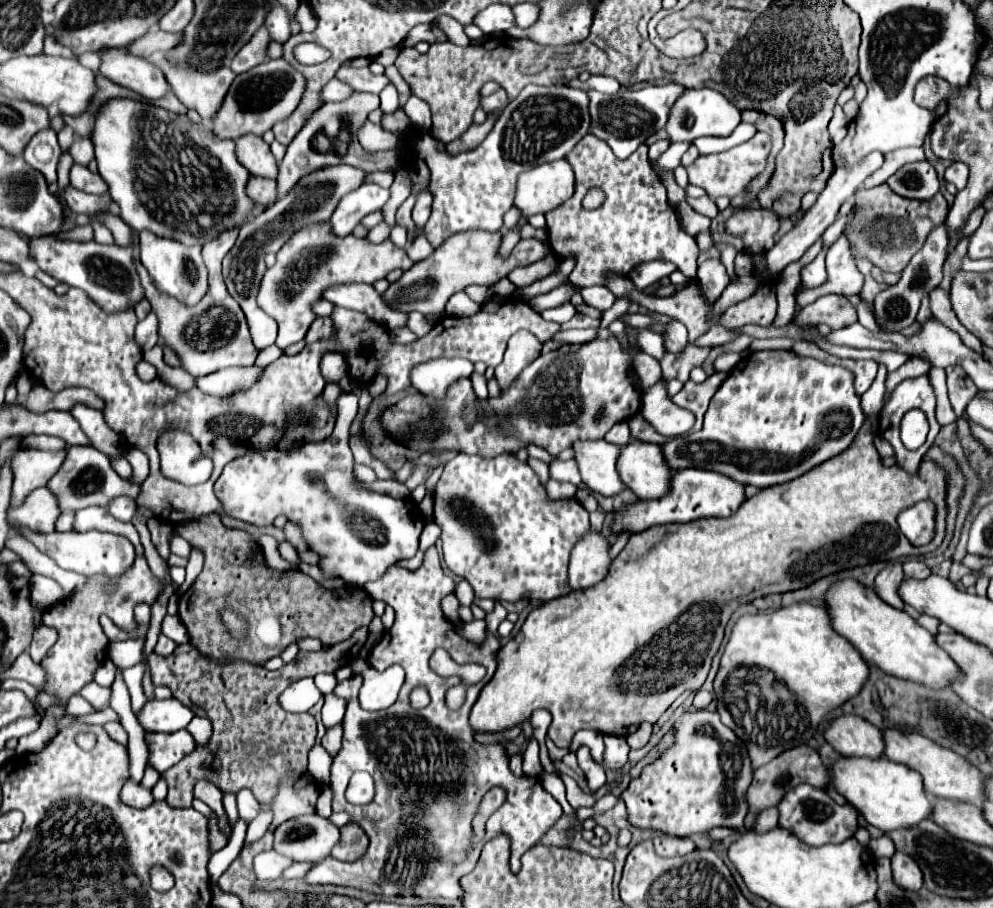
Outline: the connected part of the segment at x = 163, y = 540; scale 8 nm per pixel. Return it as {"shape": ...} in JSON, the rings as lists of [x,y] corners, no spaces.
{"shape":[[[151,518],[147,522],[147,528],[151,532],[151,540],[153,540],[157,552],[161,554],[161,558],[167,560],[169,558],[169,536],[173,534],[173,528],[167,522],[163,522],[161,518]]]}

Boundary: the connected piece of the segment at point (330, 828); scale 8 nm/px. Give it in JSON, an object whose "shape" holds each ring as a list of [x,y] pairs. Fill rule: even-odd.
{"shape":[[[307,814],[283,822],[275,830],[273,848],[293,862],[315,864],[327,858],[339,840],[341,832],[337,826],[319,814]]]}

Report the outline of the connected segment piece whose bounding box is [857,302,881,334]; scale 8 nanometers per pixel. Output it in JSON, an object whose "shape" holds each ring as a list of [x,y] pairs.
{"shape":[[[861,302],[861,304],[859,304],[859,310],[857,310],[857,312],[859,312],[859,322],[861,322],[867,330],[871,330],[871,332],[875,332],[875,334],[881,330],[879,326],[875,326],[875,318],[869,314],[869,310],[867,310],[865,302]]]}

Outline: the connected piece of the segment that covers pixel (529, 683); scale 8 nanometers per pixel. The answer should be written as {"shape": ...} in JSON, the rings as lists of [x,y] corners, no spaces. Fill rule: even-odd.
{"shape":[[[866,416],[851,450],[817,466],[811,474],[795,478],[795,482],[761,490],[729,518],[661,524],[631,536],[603,582],[569,592],[529,612],[519,636],[511,638],[497,652],[495,678],[485,686],[471,710],[471,726],[475,730],[499,732],[527,720],[535,708],[545,708],[553,714],[547,736],[559,748],[569,748],[575,732],[581,728],[625,736],[637,730],[641,722],[655,724],[685,690],[697,692],[703,686],[711,660],[721,646],[725,626],[737,606],[757,596],[805,588],[845,568],[933,552],[946,530],[945,472],[933,462],[921,462],[917,476],[897,466],[883,466],[873,444],[878,431],[878,417]],[[919,500],[931,500],[936,506],[935,538],[915,548],[901,534],[897,514]]]}

